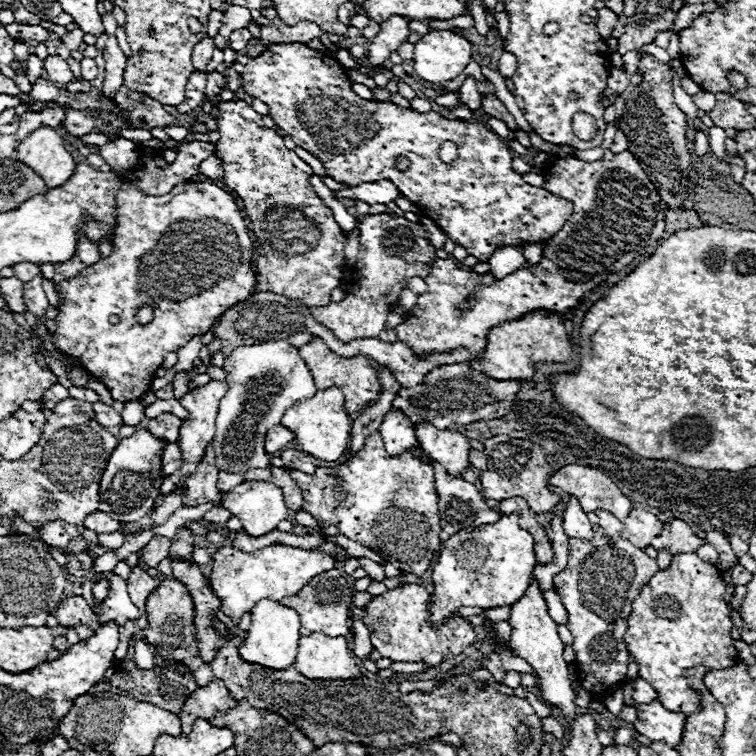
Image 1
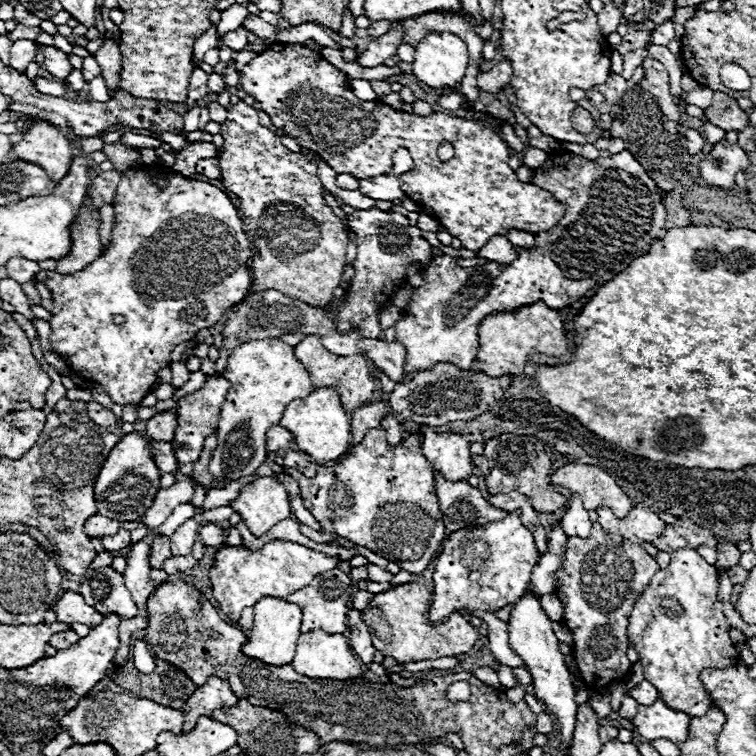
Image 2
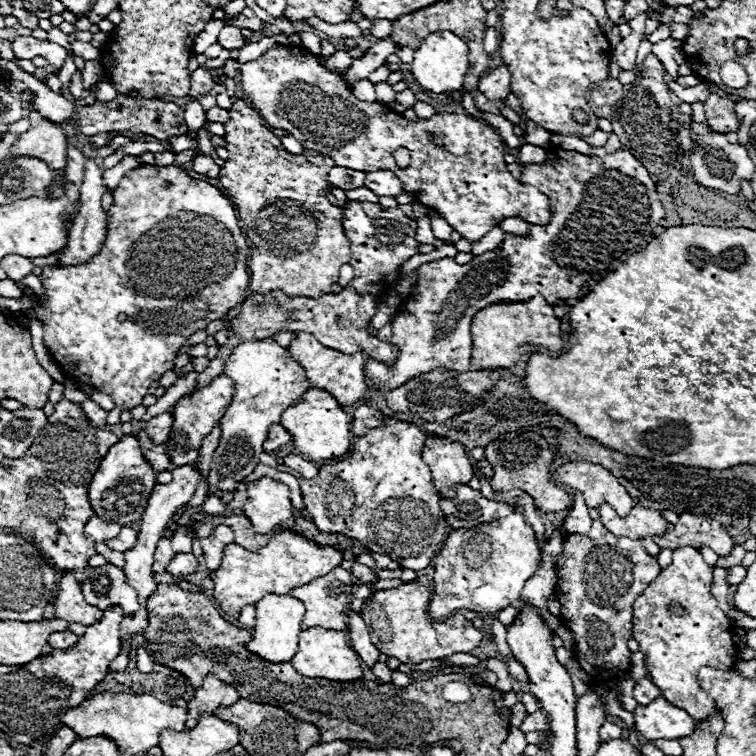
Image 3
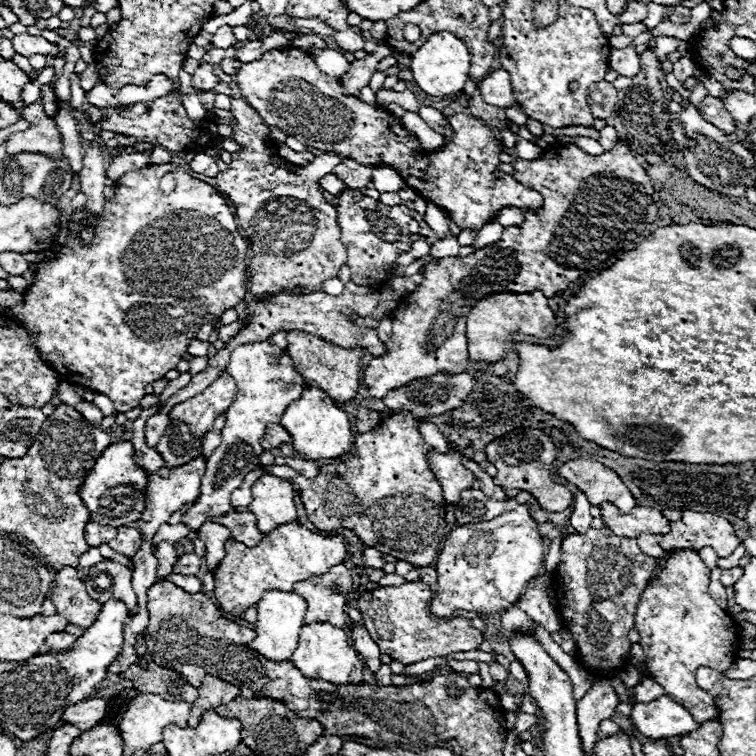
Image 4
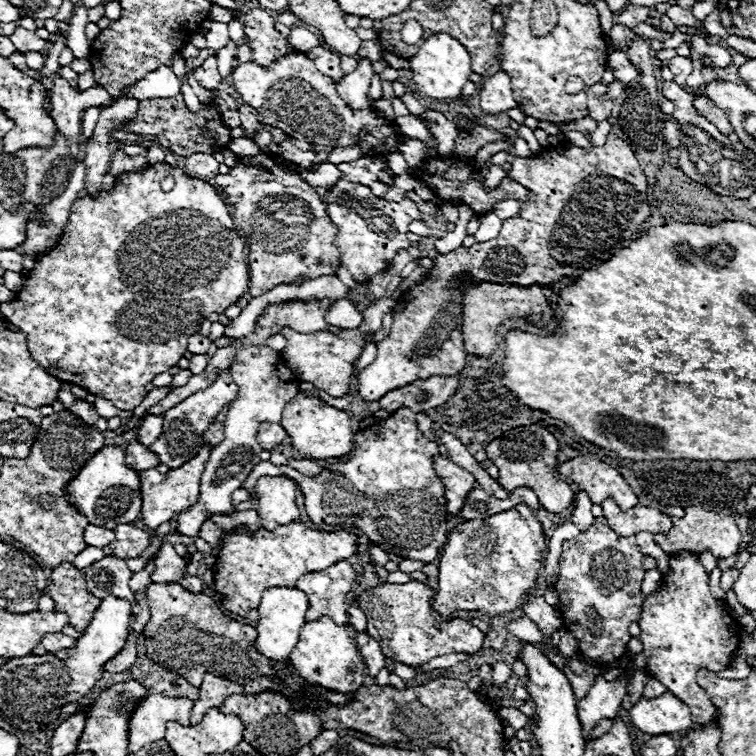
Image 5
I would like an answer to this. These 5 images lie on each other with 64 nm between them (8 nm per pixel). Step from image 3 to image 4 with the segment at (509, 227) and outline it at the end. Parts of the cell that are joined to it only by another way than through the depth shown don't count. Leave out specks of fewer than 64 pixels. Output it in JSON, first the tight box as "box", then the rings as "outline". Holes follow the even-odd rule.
{"box":[496,208,524,228],"outline":[[[506,208],[500,210],[500,214],[496,216],[496,220],[508,228],[508,226],[520,226],[520,222],[524,222],[524,212],[520,208]]]}

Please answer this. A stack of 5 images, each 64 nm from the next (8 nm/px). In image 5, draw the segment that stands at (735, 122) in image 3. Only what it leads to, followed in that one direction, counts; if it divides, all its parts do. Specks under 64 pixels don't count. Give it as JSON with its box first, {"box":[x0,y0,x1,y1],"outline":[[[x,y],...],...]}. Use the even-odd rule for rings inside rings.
{"box":[694,98,732,134],"outline":[[[696,98],[696,100],[694,100],[694,106],[696,106],[696,110],[698,110],[704,118],[708,118],[712,124],[716,124],[722,134],[730,134],[730,132],[732,132],[732,126],[730,126],[728,116],[726,116],[724,110],[720,110],[712,100],[708,100],[708,98]]]}

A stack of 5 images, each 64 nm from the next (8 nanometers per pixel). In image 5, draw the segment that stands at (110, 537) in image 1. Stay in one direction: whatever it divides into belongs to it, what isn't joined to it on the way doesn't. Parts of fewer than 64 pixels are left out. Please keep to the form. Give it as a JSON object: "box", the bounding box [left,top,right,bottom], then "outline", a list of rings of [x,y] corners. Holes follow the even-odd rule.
{"box":[110,524,150,558],"outline":[[[122,524],[114,532],[116,532],[116,538],[110,544],[110,550],[114,552],[114,556],[136,558],[150,544],[150,534],[138,526],[132,526],[132,524]]]}

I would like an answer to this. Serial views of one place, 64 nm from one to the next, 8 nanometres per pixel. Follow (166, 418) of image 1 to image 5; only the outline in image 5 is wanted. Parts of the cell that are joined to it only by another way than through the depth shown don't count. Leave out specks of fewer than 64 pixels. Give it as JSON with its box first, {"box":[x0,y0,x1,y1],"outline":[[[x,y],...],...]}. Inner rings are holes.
{"box":[138,416,164,446],"outline":[[[148,416],[138,430],[138,440],[144,446],[152,446],[152,442],[156,442],[156,438],[160,438],[162,434],[162,422],[164,416]]]}

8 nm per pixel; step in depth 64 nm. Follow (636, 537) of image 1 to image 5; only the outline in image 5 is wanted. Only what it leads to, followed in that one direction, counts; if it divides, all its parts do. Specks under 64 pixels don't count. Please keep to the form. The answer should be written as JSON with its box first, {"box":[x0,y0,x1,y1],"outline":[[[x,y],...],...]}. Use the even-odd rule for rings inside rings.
{"box":[602,498,672,536],"outline":[[[608,498],[602,502],[602,510],[604,510],[604,518],[608,520],[608,526],[612,526],[616,534],[624,534],[624,536],[638,532],[666,534],[672,528],[672,520],[660,510],[650,506],[634,506],[632,510],[622,512],[618,504],[612,498]]]}

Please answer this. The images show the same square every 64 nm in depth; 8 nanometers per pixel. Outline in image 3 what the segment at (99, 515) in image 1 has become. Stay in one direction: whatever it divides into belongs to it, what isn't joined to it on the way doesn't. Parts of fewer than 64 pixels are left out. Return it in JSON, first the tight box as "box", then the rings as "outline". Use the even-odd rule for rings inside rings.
{"box":[84,516,122,542],"outline":[[[92,516],[92,518],[86,522],[86,526],[84,526],[84,534],[86,534],[86,538],[88,538],[90,542],[106,542],[106,540],[118,536],[120,528],[122,528],[120,524],[104,522],[102,518]]]}

